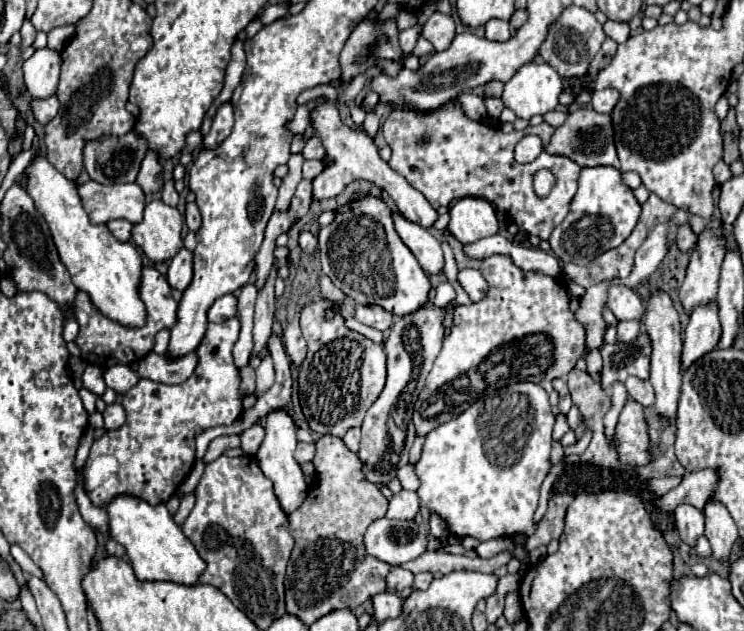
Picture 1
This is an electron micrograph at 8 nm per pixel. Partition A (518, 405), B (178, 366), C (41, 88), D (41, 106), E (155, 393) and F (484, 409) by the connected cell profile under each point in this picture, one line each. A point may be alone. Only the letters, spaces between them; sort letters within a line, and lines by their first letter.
A F
B
C
D
E

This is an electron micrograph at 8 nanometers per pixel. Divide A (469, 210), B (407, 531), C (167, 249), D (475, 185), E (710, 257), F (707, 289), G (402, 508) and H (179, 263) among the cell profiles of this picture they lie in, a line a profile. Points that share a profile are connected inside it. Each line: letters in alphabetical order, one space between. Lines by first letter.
A
B
C
D
E F
G
H

